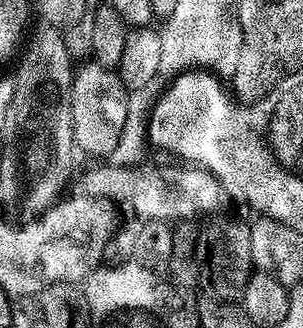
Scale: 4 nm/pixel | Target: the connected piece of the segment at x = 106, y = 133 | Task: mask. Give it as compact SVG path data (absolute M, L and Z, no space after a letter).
M89 61L73 76L71 113L73 114L73 141L78 152L94 155L94 160L104 160L119 145L123 125L127 125L127 109L131 92L123 85L116 70L100 67Z

